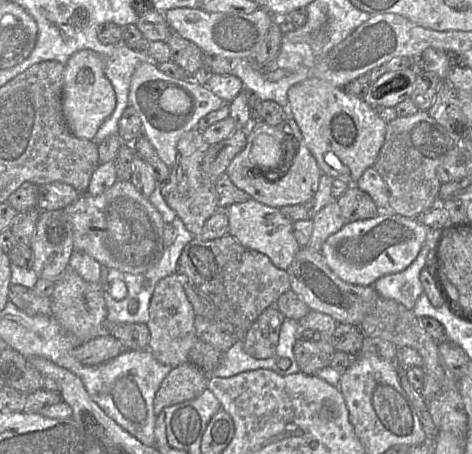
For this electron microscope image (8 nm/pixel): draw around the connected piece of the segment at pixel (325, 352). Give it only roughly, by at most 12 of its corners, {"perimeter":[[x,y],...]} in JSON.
{"perimeter":[[300,338],[293,352],[300,371],[316,375],[336,350],[328,340]]}

